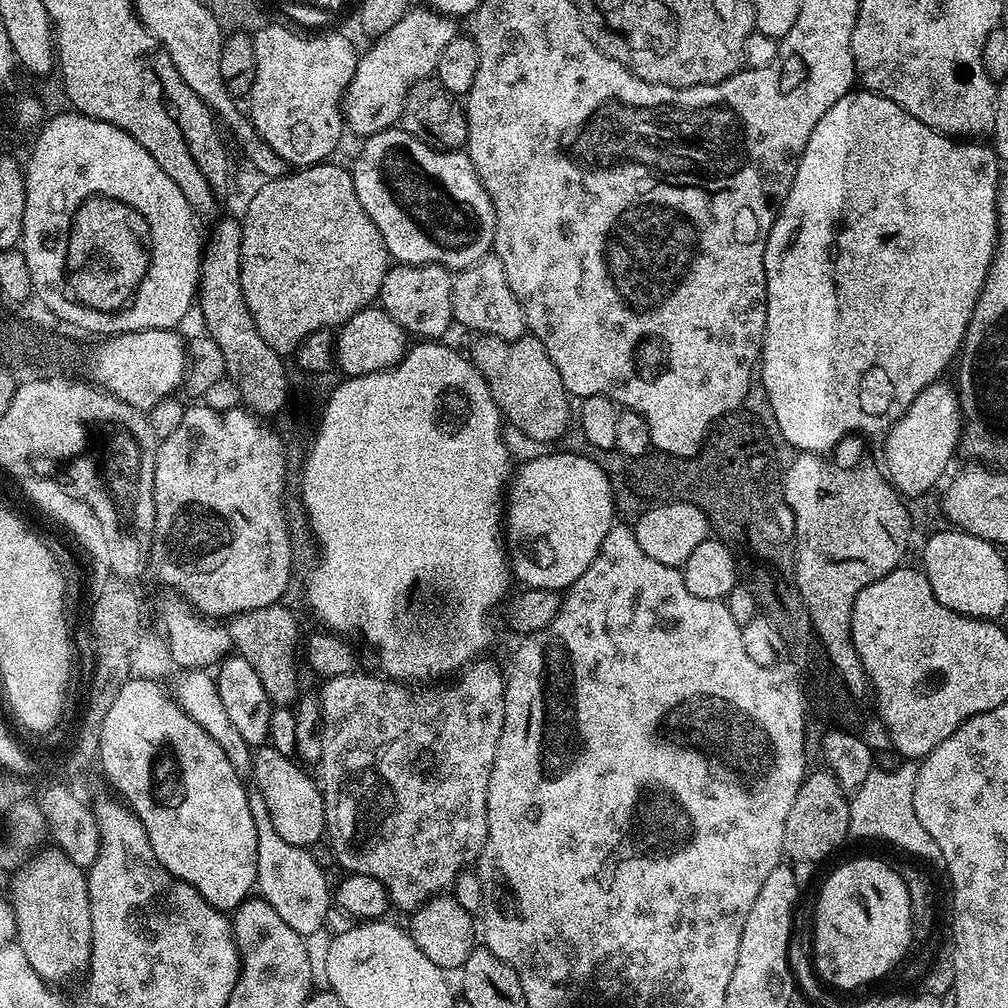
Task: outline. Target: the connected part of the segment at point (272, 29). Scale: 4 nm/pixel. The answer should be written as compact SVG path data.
M265 23L264 28L252 36L256 69L252 89L246 97L246 111L256 128L256 135L266 142L266 146L270 146L270 150L274 150L274 154L284 159L285 165L319 164L331 157L328 155L339 146L340 135L346 132L342 101L355 72L358 49L333 30L316 30L305 34L284 24Z

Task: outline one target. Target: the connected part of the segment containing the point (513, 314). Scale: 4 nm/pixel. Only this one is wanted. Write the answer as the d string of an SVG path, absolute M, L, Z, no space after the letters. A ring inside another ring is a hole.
M494 254L478 258L470 266L459 269L452 277L452 318L457 325L480 336L497 336L503 340L517 340L526 334L528 323L522 306L506 282L506 270Z

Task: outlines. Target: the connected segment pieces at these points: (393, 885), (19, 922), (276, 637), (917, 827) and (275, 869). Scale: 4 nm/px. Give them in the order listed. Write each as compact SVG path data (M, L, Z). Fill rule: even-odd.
M480 658L469 663L451 682L443 686L432 686L429 692L407 692L403 683L387 678L378 680L374 676L329 676L323 681L324 689L318 692L320 713L322 714L322 758L318 765L318 783L324 799L324 827L326 844L332 856L345 869L345 873L366 874L378 878L386 886L389 901L400 908L415 910L434 895L451 889L460 872L465 871L475 861L480 847L486 840L486 790L488 789L488 772L492 769L494 754L502 722L504 721L504 681L505 673L500 672L488 661ZM376 768L384 772L384 780L376 780Z
M44 846L14 872L10 903L16 919L16 939L26 962L43 980L61 986L88 971L92 953L92 927L88 878L61 848Z
M277 602L265 608L255 608L239 612L227 621L226 627L232 639L233 649L250 666L254 666L254 674L262 678L262 686L266 690L268 699L276 706L288 706L297 699L296 692L296 616L288 608L283 608L283 603Z
M912 762L900 763L904 764L890 769L889 772L876 766L870 774L866 774L866 782L862 782L862 786L855 789L848 805L848 831L853 837L865 836L868 840L885 840L912 856L929 860L938 870L943 869L942 850L938 850L934 838L930 838L930 834L926 834L926 829L922 827L922 822L918 822L918 814L914 814L917 765Z
M254 788L247 789L247 806L250 809L250 816L254 821L255 829L258 833L258 866L256 867L257 891L261 899L270 902L274 910L281 915L286 926L294 930L300 936L308 937L313 933L321 931L328 910L332 908L332 890L326 880L326 876L309 849L292 846L288 842L282 842L274 824L270 821L269 811L266 810L266 802L263 801L262 794Z

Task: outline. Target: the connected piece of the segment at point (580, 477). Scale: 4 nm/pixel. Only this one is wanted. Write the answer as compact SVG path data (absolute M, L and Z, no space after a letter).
M548 452L518 468L506 488L506 559L513 577L524 588L566 590L594 562L602 538L612 529L612 484L590 457L576 452Z

